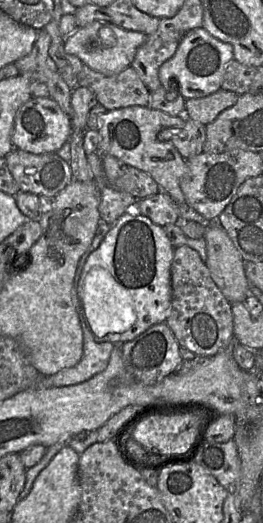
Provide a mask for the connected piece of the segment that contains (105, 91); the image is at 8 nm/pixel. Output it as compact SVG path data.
M83 63L83 67L77 74L77 84L92 90L98 103L107 111L149 105L150 91L132 66L118 74L107 76Z

